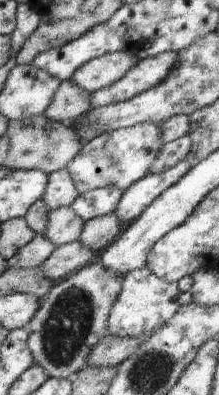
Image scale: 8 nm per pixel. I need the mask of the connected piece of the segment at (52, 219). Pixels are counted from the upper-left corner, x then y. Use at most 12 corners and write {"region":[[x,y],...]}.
{"region":[[71,208],[48,212],[44,235],[56,246],[79,241],[84,220]]}

